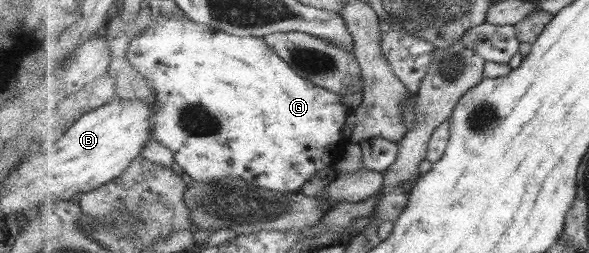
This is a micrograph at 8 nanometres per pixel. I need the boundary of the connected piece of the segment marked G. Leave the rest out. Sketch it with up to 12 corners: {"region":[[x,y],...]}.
{"region":[[164,16],[130,63],[201,183],[302,192],[341,94],[265,37]]}

